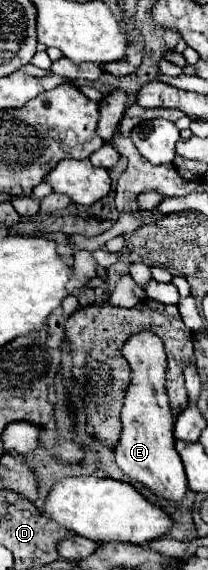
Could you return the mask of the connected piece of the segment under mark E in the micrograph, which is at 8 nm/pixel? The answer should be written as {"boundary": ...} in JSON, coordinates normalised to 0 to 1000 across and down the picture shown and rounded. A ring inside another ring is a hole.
{"boundary":[[[736,581],[639,584],[582,609],[591,626],[630,644],[630,672],[601,686],[601,704],[582,718],[582,767],[553,784],[563,816],[620,837],[688,847],[745,868],[813,879],[870,879],[899,865],[889,830],[870,819],[870,802],[841,791],[832,770],[832,725],[813,714],[813,696],[793,682],[803,626],[774,595]]]}

